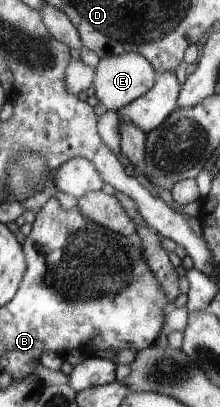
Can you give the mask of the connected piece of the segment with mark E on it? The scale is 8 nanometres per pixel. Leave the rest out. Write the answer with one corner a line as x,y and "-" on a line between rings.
130,52
108,56
99,60
95,68
94,89
96,98
108,111
117,112
121,107
152,90
157,83
158,75
157,69
153,67
150,60
138,53

